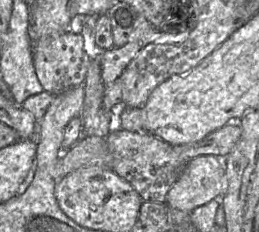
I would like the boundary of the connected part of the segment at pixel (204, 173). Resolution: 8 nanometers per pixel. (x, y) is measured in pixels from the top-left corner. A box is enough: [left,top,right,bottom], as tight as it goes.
[166,155,226,213]

